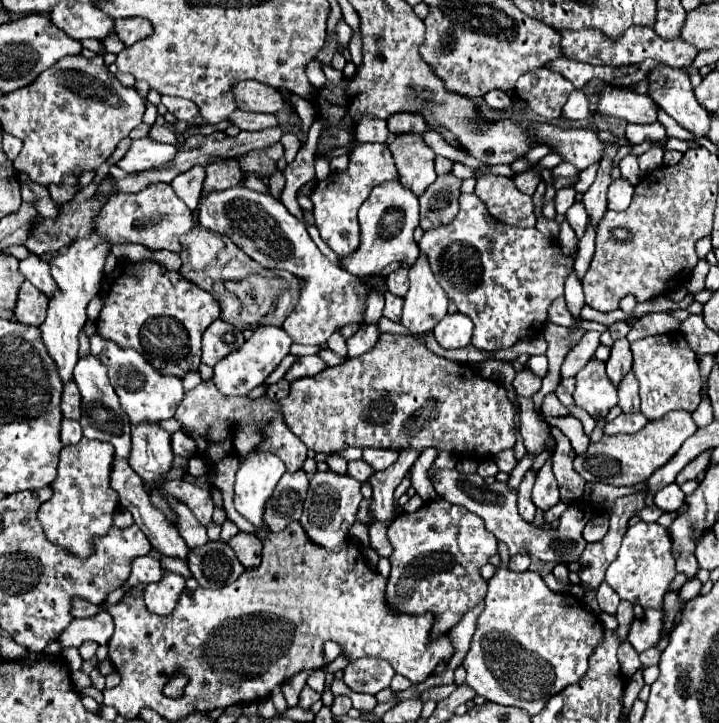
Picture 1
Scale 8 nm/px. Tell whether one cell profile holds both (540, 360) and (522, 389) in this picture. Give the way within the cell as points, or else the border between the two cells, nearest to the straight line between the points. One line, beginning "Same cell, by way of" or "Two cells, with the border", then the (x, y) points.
Two cells, with the border (527, 364), (529, 366), (529, 369), (532, 372), (535, 372), (535, 375), (538, 375), (540, 378), (542, 378)

